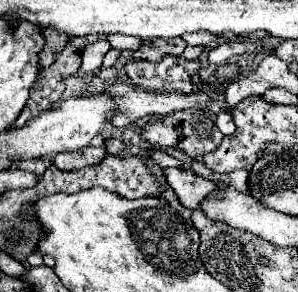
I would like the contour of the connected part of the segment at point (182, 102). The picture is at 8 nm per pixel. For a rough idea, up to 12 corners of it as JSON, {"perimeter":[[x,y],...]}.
{"perimeter":[[114,82],[104,88],[124,128],[148,114],[208,108],[210,96],[154,94]]}

